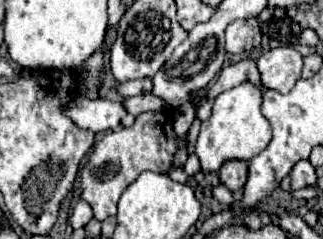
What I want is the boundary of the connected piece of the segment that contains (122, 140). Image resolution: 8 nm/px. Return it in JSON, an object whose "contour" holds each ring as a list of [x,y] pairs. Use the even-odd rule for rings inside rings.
{"contour":[[[144,112],[136,118],[130,128],[116,128],[104,134],[104,138],[94,146],[88,162],[80,172],[82,198],[92,206],[94,218],[100,222],[116,214],[116,204],[120,194],[136,176],[144,170],[166,174],[172,166],[172,158],[178,150],[178,138],[172,128],[172,114],[168,112]]]}

